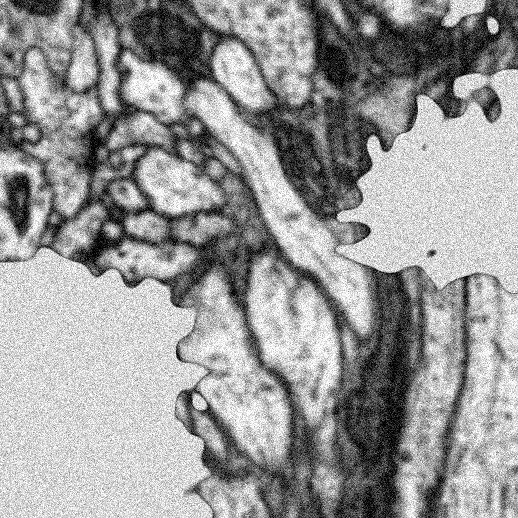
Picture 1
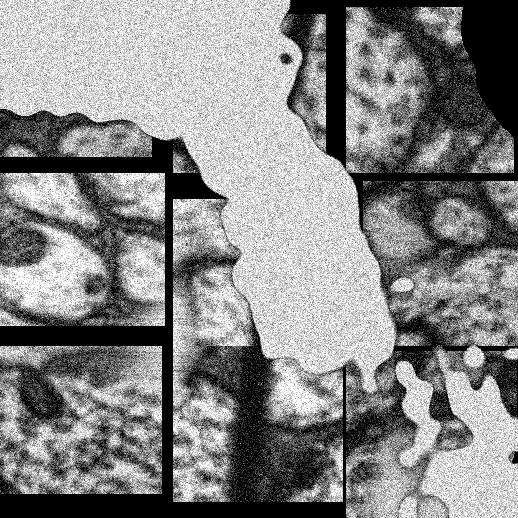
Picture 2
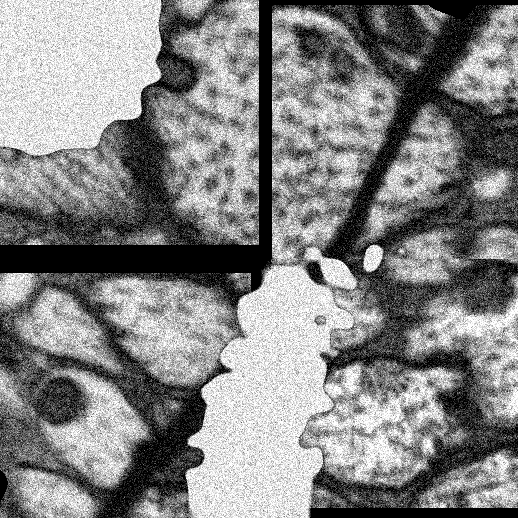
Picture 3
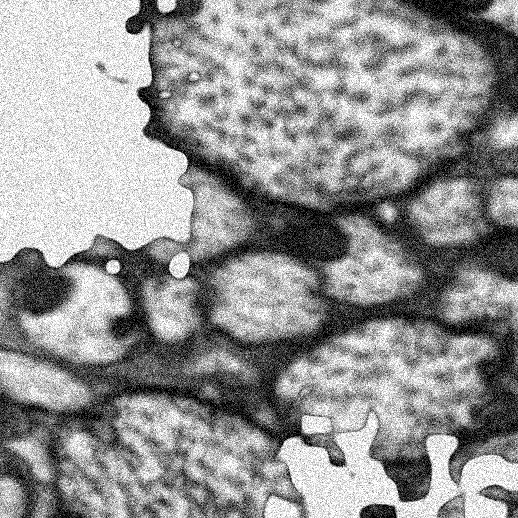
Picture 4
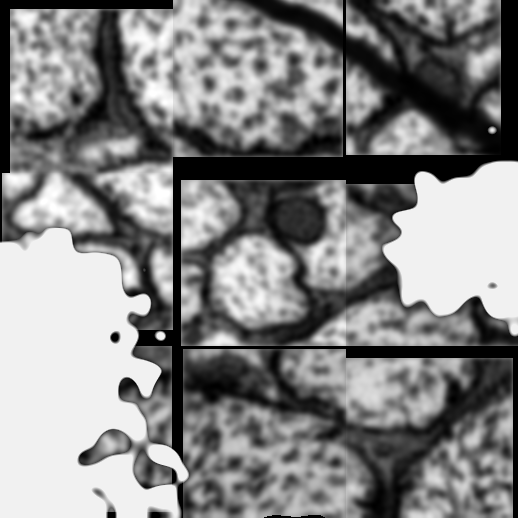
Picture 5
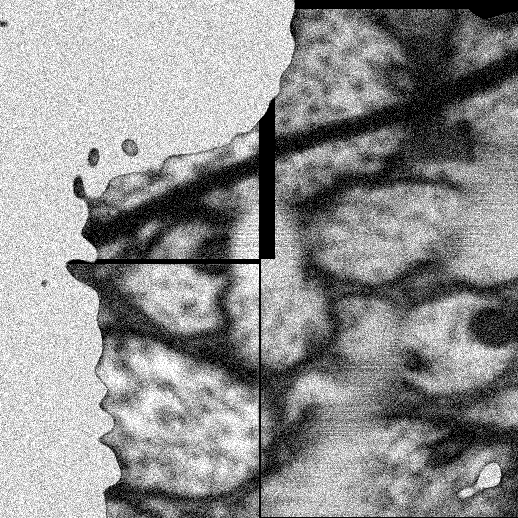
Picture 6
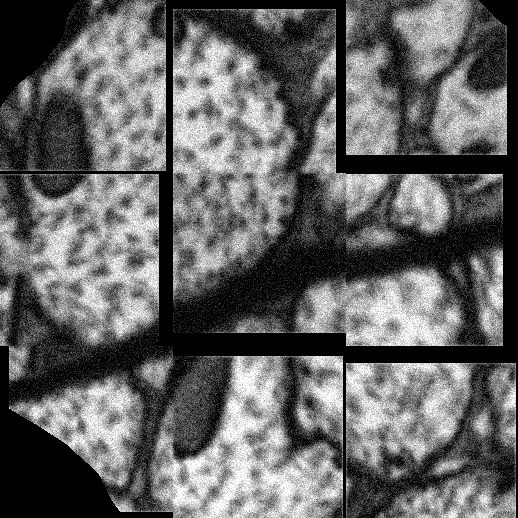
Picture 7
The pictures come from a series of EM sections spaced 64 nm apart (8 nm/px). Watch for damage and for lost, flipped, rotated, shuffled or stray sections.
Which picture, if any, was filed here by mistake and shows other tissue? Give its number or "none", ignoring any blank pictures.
1

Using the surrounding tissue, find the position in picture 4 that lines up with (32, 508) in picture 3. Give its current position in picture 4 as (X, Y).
(15, 385)

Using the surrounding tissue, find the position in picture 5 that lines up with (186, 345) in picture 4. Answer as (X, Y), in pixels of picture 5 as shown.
(196, 330)

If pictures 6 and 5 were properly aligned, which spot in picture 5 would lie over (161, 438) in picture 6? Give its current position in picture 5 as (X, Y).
(395, 369)

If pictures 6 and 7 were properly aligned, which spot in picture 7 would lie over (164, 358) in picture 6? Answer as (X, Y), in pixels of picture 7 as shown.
(317, 295)

